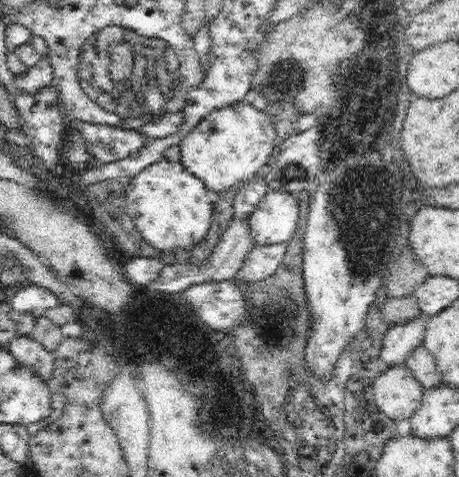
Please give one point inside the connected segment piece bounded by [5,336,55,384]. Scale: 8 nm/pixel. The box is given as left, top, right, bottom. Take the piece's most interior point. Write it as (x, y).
(28, 352)

